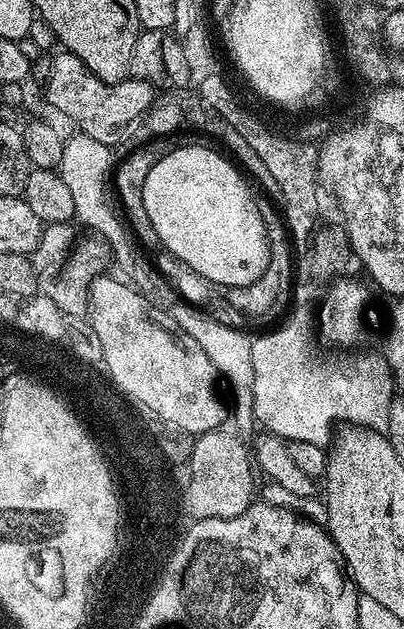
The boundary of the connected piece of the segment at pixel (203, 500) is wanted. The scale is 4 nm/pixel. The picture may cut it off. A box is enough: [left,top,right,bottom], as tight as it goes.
[186,429,255,519]

